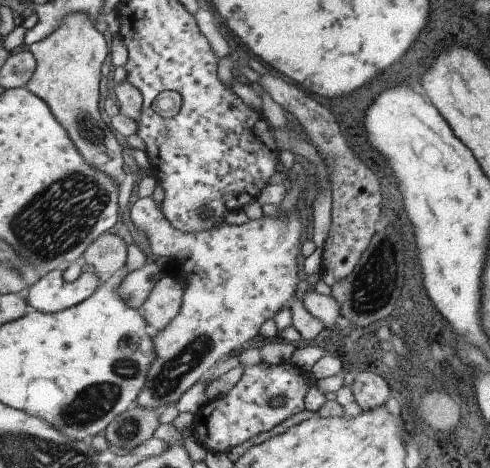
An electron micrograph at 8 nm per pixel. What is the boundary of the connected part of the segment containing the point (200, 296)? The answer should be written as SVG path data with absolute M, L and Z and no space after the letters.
M151 197L134 202L130 219L149 240L152 253L180 266L187 281L177 314L151 337L155 360L135 398L137 408L161 411L208 374L221 356L230 355L257 336L261 324L274 318L293 298L297 290L295 260L304 240L304 223L294 209L289 216L277 212L277 218L248 219L235 226L223 221L211 230L179 232L169 226Z

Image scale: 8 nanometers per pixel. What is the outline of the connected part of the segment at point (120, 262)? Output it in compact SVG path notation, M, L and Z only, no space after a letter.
M103 233L85 250L81 262L92 264L99 282L106 281L125 265L125 242L113 233Z

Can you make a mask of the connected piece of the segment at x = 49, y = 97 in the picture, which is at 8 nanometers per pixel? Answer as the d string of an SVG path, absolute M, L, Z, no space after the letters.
M73 12L65 16L47 38L29 45L27 49L33 55L35 68L26 82L26 89L40 98L55 122L65 128L85 164L103 172L118 184L123 177L121 158L125 158L125 145L117 142L113 130L105 125L105 118L101 118L101 110L97 109L99 70L109 52L103 34L97 32L87 14Z

